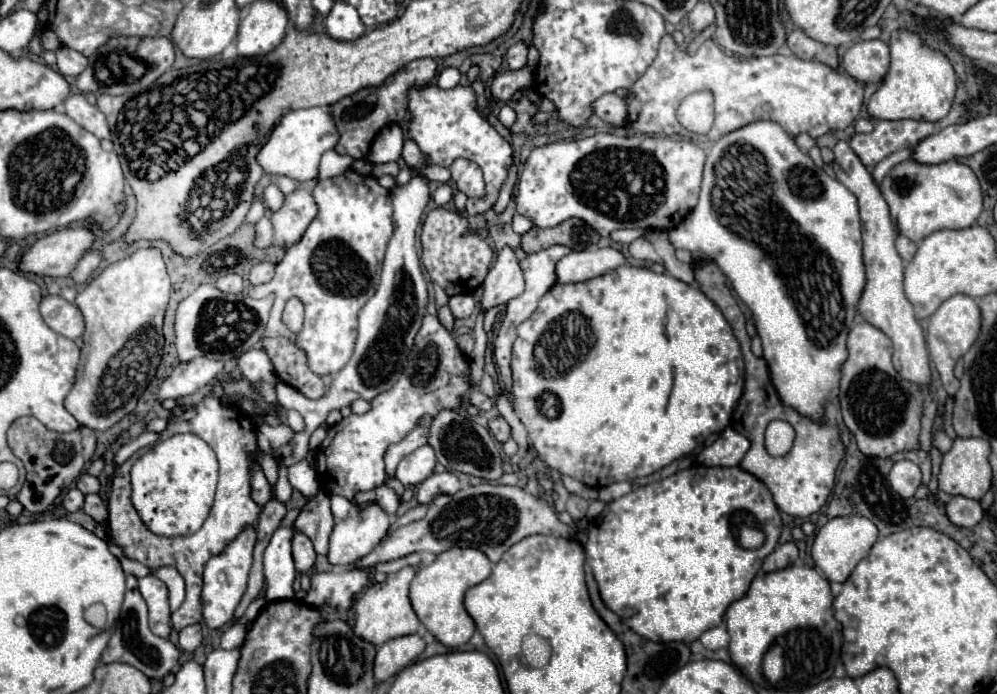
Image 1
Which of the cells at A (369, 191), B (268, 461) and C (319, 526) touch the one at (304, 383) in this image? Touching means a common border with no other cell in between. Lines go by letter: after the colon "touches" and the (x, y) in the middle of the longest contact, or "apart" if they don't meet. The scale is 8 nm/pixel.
A: touches (301, 348)
B: apart
C: apart

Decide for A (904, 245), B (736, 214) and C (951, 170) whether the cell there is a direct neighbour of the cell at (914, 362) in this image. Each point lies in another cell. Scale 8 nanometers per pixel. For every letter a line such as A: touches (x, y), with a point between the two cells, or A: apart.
A: touches (897, 250)
B: touches (862, 243)
C: touches (886, 203)

